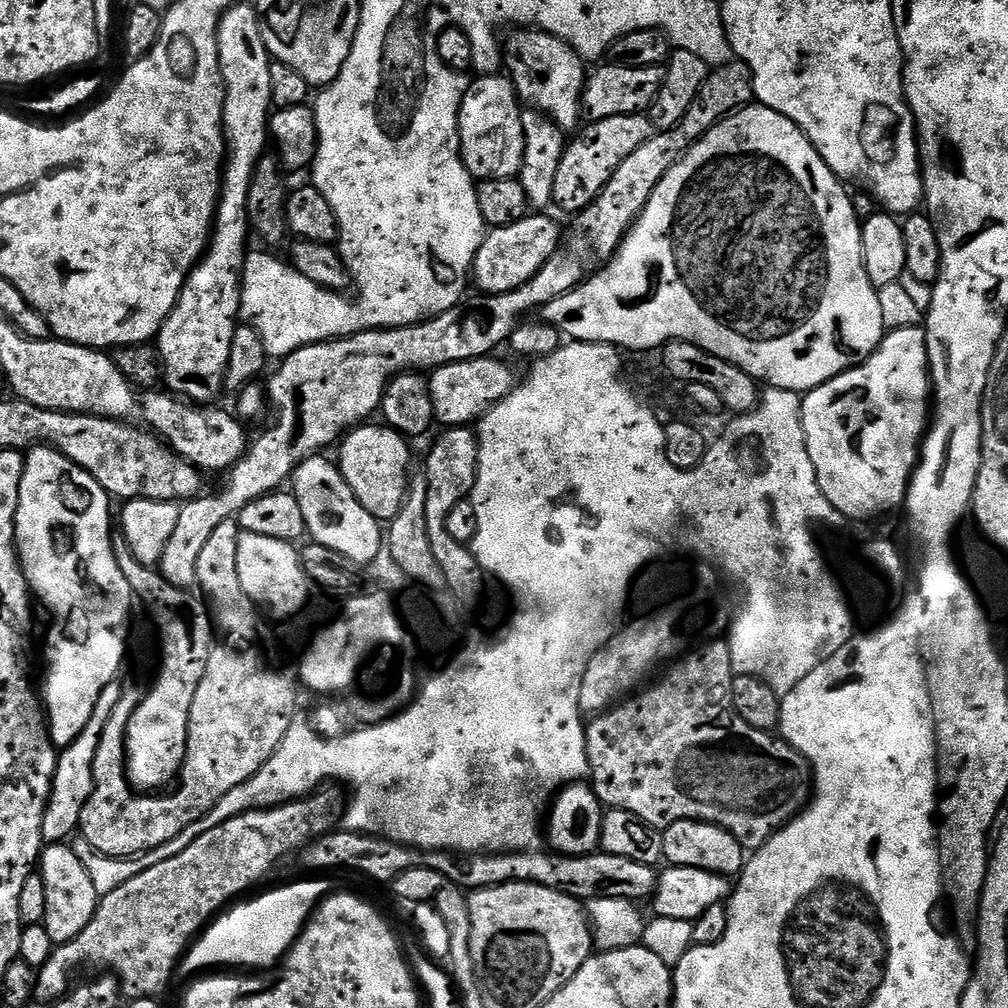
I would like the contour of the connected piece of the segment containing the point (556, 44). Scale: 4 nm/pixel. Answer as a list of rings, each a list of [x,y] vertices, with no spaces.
[[[512,30],[502,44],[502,64],[527,107],[549,116],[566,134],[581,127],[580,95],[584,92],[586,64],[562,38],[539,30]]]

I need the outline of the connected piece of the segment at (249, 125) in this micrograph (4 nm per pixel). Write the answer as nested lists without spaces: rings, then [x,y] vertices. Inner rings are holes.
[[[238,2],[234,5],[230,11],[225,12],[224,16],[220,19],[220,25],[216,28],[216,37],[218,38],[218,58],[220,59],[220,77],[224,83],[224,105],[222,106],[222,126],[224,127],[224,147],[226,149],[226,159],[224,161],[224,167],[222,169],[222,179],[220,182],[220,202],[216,205],[216,219],[214,221],[214,227],[212,235],[210,237],[210,243],[206,249],[206,255],[201,259],[200,263],[193,268],[192,273],[188,276],[188,281],[184,284],[184,289],[180,291],[180,297],[178,302],[174,306],[174,310],[166,318],[166,322],[160,328],[160,335],[158,337],[158,351],[160,354],[160,362],[162,365],[162,376],[166,381],[168,380],[167,387],[171,389],[173,393],[179,394],[181,397],[187,398],[189,401],[195,402],[201,406],[207,405],[215,398],[219,392],[222,392],[224,388],[224,374],[228,369],[228,363],[230,362],[230,342],[234,342],[234,334],[238,327],[237,319],[240,316],[240,286],[242,283],[242,273],[244,271],[244,258],[249,251],[248,248],[248,236],[250,237],[250,221],[248,219],[248,194],[250,188],[250,182],[254,174],[256,173],[256,165],[260,163],[262,157],[265,155],[266,149],[270,144],[270,117],[274,111],[274,105],[272,103],[272,95],[270,94],[270,66],[273,64],[273,59],[268,55],[268,47],[266,42],[262,38],[262,30],[260,29],[260,16],[256,13],[255,7],[251,3],[244,4],[244,2]]]

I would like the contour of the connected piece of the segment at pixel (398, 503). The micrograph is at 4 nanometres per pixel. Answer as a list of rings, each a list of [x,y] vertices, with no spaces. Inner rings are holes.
[[[368,422],[351,429],[339,441],[338,467],[350,490],[354,490],[358,502],[366,506],[368,513],[381,522],[391,522],[402,506],[405,494],[408,493],[408,467],[412,464],[412,452],[408,449],[409,441],[399,432],[379,423],[372,423]]]

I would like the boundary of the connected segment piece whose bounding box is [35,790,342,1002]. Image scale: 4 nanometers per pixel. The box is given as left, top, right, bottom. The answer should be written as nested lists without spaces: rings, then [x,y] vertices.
[[[324,791],[277,804],[273,808],[253,808],[250,812],[232,816],[194,838],[194,842],[190,842],[182,854],[166,858],[166,862],[158,862],[158,866],[143,870],[116,890],[101,895],[90,926],[86,926],[86,930],[82,930],[82,934],[75,936],[69,944],[53,947],[52,956],[38,970],[35,999],[49,1002],[58,1000],[69,991],[76,967],[84,968],[87,964],[92,968],[100,968],[96,970],[111,970],[115,973],[125,997],[132,1000],[159,997],[159,992],[171,982],[176,964],[178,968],[182,957],[189,951],[188,943],[192,935],[227,900],[234,899],[239,892],[258,883],[287,852],[299,853],[313,838],[333,831],[335,824],[332,823],[336,815],[342,812],[342,800],[340,804],[338,793]]]

